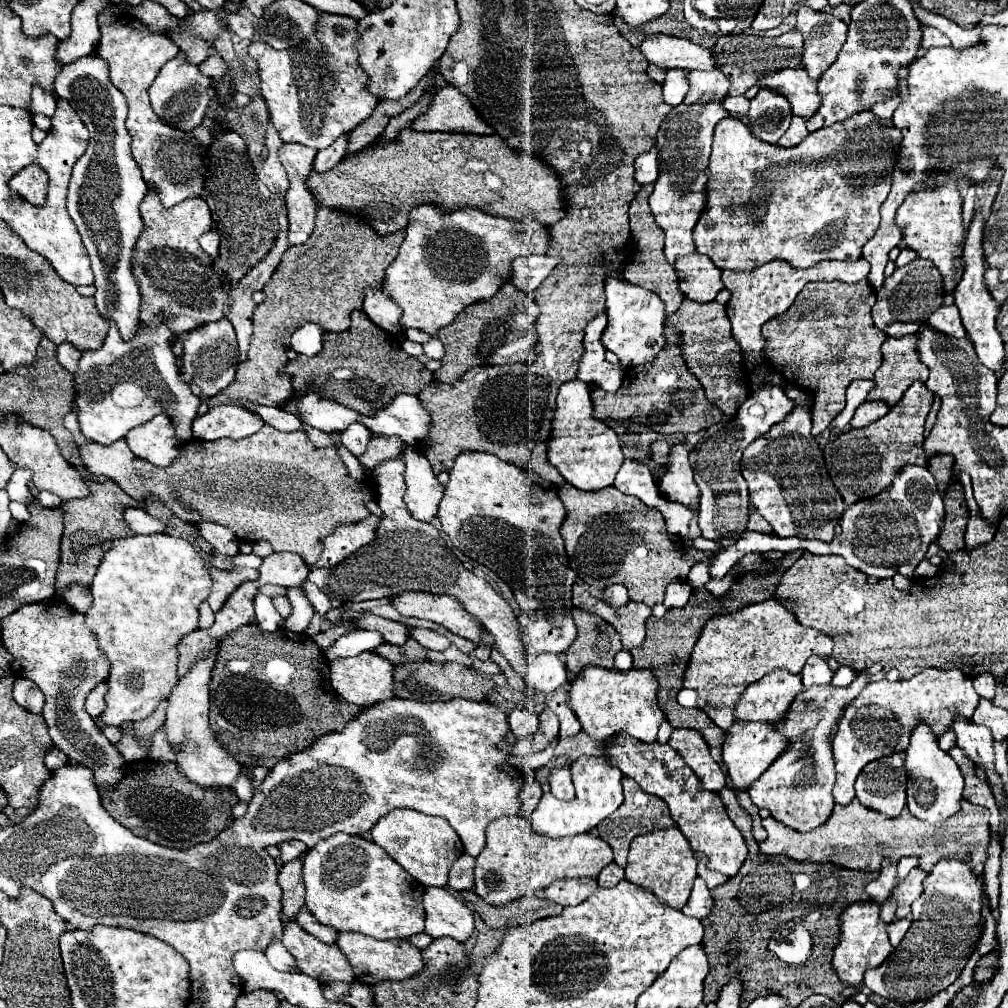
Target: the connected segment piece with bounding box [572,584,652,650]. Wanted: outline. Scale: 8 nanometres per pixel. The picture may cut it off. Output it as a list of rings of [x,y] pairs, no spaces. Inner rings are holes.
[[[574,584],[572,592],[574,592],[572,602],[576,608],[590,610],[592,614],[600,616],[602,620],[606,620],[610,626],[616,628],[622,640],[622,650],[634,650],[644,642],[644,636],[646,636],[644,626],[648,616],[652,614],[648,606],[644,606],[642,602],[630,600],[626,606],[614,608],[606,600],[594,596],[584,584]]]

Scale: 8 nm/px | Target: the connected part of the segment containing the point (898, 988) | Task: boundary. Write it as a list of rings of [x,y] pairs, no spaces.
[[[940,860],[924,880],[924,894],[912,904],[912,926],[900,946],[878,968],[864,974],[864,986],[892,1006],[928,1000],[962,972],[982,936],[982,880],[964,860]]]

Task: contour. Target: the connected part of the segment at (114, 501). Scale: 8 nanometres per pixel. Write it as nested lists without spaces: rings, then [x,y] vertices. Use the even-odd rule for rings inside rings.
[[[84,478],[90,494],[80,500],[68,500],[62,502],[60,510],[64,512],[64,534],[61,539],[60,568],[56,574],[56,590],[60,586],[68,586],[68,582],[84,582],[86,586],[92,584],[92,578],[106,554],[110,550],[112,540],[124,538],[124,536],[134,536],[134,532],[128,528],[124,520],[124,510],[126,508],[144,508],[144,502],[136,502],[130,498],[120,486],[114,482],[94,482]]]

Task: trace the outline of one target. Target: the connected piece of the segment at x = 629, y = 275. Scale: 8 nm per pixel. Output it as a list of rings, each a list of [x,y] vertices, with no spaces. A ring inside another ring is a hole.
[[[648,210],[632,214],[630,216],[630,228],[632,228],[632,238],[636,242],[636,254],[634,254],[634,260],[630,260],[624,266],[624,274],[622,274],[624,280],[658,294],[660,300],[666,304],[666,314],[678,312],[684,296],[678,292],[678,286],[676,286],[678,276],[676,276],[674,268],[664,258],[664,250],[662,250],[662,246],[664,246],[664,232],[660,230],[660,226],[656,224],[654,216]]]

